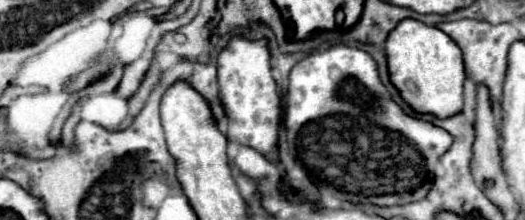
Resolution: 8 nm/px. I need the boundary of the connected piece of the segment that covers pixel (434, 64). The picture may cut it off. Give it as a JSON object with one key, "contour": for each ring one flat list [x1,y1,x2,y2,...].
{"contour":[[414,18,402,20,386,40,386,56,390,80,416,112,434,114,438,118,448,118,462,112,462,92,466,80,462,50,440,28,428,26]]}

